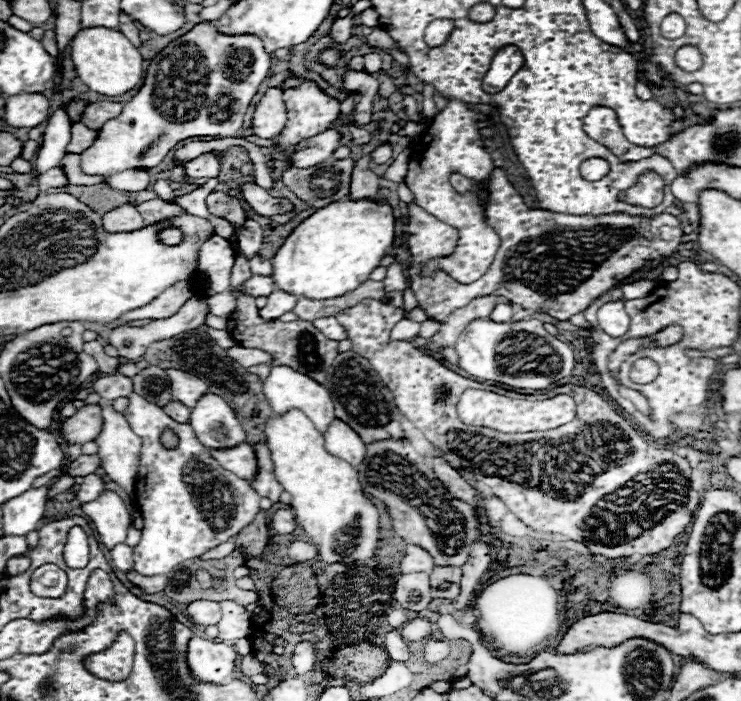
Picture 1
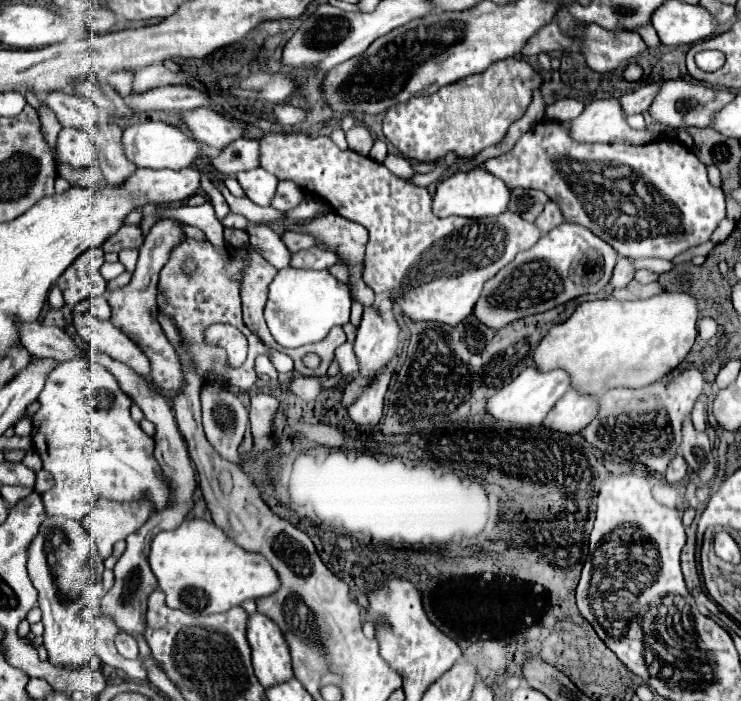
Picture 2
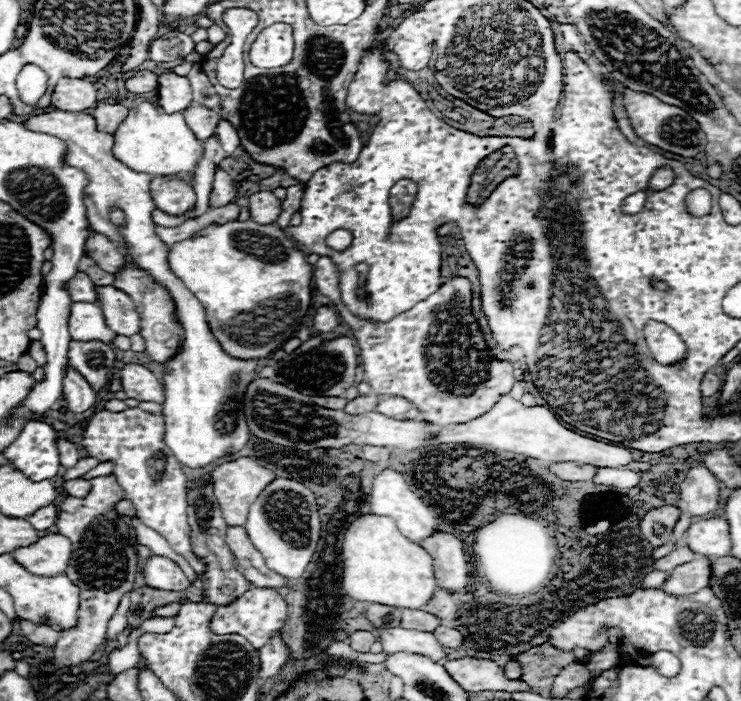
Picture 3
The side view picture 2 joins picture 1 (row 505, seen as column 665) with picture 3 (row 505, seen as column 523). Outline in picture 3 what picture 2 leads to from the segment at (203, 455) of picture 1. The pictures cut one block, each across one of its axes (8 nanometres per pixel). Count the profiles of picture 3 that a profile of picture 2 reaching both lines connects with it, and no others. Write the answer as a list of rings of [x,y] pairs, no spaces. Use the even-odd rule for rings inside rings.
[[[128,408],[124,412],[102,410],[92,416],[84,434],[82,446],[90,456],[98,460],[114,460],[116,480],[126,492],[126,498],[136,506],[138,520],[148,528],[162,534],[170,546],[186,558],[186,562],[202,570],[204,566],[196,560],[190,548],[190,526],[186,520],[187,477],[182,466],[176,462],[172,450],[164,444],[164,420],[160,414],[148,414],[140,408]]]

